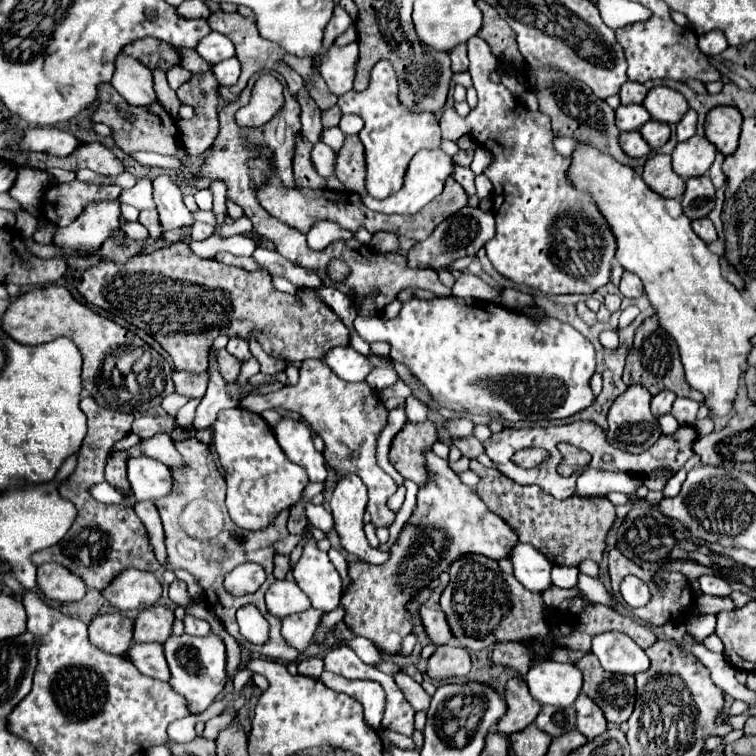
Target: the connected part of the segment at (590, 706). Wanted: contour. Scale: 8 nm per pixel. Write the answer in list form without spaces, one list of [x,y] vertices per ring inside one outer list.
[[[580,694],[576,698],[574,708],[576,708],[576,728],[588,740],[600,736],[606,730],[606,718],[602,710],[586,694]]]

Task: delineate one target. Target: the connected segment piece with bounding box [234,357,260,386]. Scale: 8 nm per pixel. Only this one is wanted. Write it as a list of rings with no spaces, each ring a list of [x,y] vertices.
[[[252,357],[248,362],[242,364],[240,376],[238,376],[238,380],[236,380],[234,384],[236,384],[236,386],[246,386],[248,380],[250,380],[250,376],[254,376],[254,374],[258,374],[258,372],[260,372],[260,364],[256,358]]]

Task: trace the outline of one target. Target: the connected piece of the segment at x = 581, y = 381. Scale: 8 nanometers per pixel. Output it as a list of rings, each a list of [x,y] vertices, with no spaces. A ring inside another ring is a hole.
[[[410,298],[402,304],[396,318],[384,320],[380,316],[356,316],[354,328],[366,342],[388,342],[390,358],[402,362],[416,380],[420,380],[432,398],[450,410],[482,414],[488,418],[500,418],[506,422],[518,420],[552,420],[568,418],[592,404],[594,394],[590,390],[590,378],[596,372],[594,346],[570,324],[552,316],[532,320],[526,314],[514,312],[494,302],[468,300],[468,298]],[[502,386],[504,392],[492,390]]]

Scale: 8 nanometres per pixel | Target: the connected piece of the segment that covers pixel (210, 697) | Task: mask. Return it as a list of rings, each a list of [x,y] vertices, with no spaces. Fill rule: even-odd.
[[[190,634],[170,636],[164,642],[164,652],[166,652],[166,660],[170,666],[170,674],[172,674],[168,684],[172,686],[174,692],[178,692],[180,696],[186,698],[186,706],[188,706],[190,714],[198,716],[216,700],[216,696],[224,690],[224,686],[228,682],[224,642],[216,634],[208,634],[204,638],[190,636]]]

